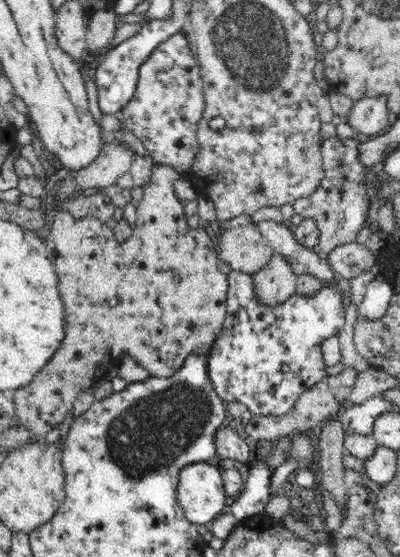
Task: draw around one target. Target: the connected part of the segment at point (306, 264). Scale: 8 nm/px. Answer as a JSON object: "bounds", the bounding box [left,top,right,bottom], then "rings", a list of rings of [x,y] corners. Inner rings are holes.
{"bounds":[256,220,336,284],"rings":[[[263,220],[256,224],[258,231],[272,249],[283,255],[292,266],[294,273],[315,275],[323,284],[335,284],[336,273],[312,248],[301,244],[293,234],[292,227],[283,222]]]}

